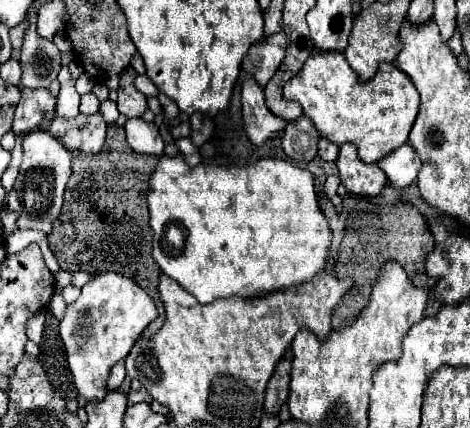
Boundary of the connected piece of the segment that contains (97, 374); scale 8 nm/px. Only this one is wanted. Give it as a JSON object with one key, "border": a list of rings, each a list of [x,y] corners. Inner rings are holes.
{"border":[[[99,273],[81,287],[79,299],[67,307],[59,325],[79,395],[87,401],[99,401],[105,397],[111,367],[125,359],[137,337],[153,319],[157,319],[157,315],[155,301],[135,281],[119,273]]]}

